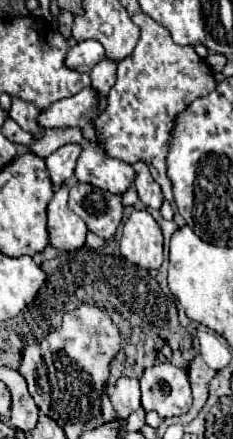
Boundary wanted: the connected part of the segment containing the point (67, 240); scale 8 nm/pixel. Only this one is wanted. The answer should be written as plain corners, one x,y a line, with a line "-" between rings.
62,185
48,203
48,239
62,251
76,251
86,241
88,227
68,209
68,187

